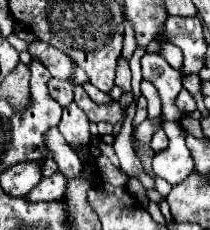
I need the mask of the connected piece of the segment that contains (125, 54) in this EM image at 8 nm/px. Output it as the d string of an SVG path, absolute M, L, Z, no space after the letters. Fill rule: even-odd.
M124 16L123 35L123 49L120 56L129 61L132 57L132 52L134 52L134 48L136 48L136 36L134 36L134 24L126 16Z

